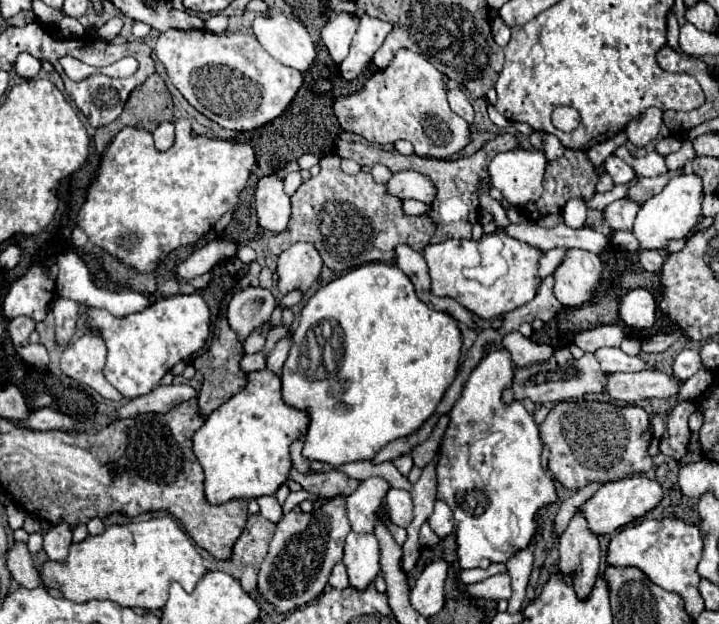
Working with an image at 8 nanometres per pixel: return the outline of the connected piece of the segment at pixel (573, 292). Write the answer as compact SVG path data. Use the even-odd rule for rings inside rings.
M567 249L553 277L557 301L567 307L581 307L593 297L595 287L601 283L601 261L595 253Z

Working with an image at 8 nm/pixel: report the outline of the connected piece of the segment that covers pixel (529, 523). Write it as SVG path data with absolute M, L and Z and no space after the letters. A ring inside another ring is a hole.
M507 349L501 351L491 351L487 353L479 365L473 369L465 383L465 391L461 393L459 401L453 405L449 417L451 423L445 431L441 449L439 449L439 461L437 461L437 497L445 501L455 517L455 537L457 537L457 555L459 555L459 565L461 569L487 569L491 563L507 563L511 555L517 551L525 549L539 533L537 529L537 511L553 503L557 499L553 479L541 465L541 453L543 453L543 443L539 437L539 429L533 421L533 417L525 411L521 401L511 401L505 403L501 399L503 391L509 389L513 383L513 365L511 365L511 355ZM493 431L501 431L505 437L497 443L495 453L493 453L493 473L489 477L489 483L485 485L475 469L469 467L467 463L467 451L469 443L473 443L473 437L485 437Z

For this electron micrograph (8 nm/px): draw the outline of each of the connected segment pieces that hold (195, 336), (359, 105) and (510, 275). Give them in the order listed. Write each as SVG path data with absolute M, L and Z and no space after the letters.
M201 295L165 297L141 313L127 317L113 317L105 309L87 309L89 329L99 329L107 343L107 367L103 369L107 381L123 393L125 399L151 393L161 385L161 377L179 361L199 353L209 337L211 317L209 307Z
M401 49L387 69L371 75L361 91L357 91L349 97L337 99L335 115L345 131L363 135L369 143L389 145L389 143L395 143L397 139L407 139L413 143L415 153L421 157L445 159L445 157L451 157L459 151L463 151L463 147L467 143L471 143L471 129L469 129L471 125L465 119L461 119L457 113L453 113L447 103L447 89L445 89L443 75L427 59L423 59L421 55L411 53L407 49Z
M497 229L495 235L503 241L503 251L501 251L501 255L503 255L503 259L507 261L507 267L509 267L509 269L507 269L507 273L505 273L503 277L499 277L499 279L497 279L493 285L489 285L489 287L487 287L487 285L481 285L481 283L477 283L477 281L473 281L473 279L467 279L467 277L463 275L463 267L471 267L471 265L473 265L473 241L447 239L447 241L437 243L437 245L427 245L425 251L423 251L423 257L425 257L427 267L429 267L431 293L437 295L437 297L451 297L451 299L455 299L457 303L461 303L465 309L469 309L471 313L475 313L475 315L479 315L479 317L483 317L483 319L495 319L495 317L499 317L499 315L505 315L507 311L513 311L513 309L529 303L529 301L537 295L537 289L539 289L539 279L537 279L535 275L537 275L537 267L539 267L539 257L541 257L543 253L541 253L541 249L535 249L535 247L523 243L523 241L517 241L517 239L509 237L509 235L507 235L505 231L501 231L501 229Z

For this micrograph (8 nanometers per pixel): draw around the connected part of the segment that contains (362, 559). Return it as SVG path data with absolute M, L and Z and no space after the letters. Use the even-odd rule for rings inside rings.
M351 531L345 541L345 557L349 585L355 591L365 591L379 573L379 543L373 533Z

